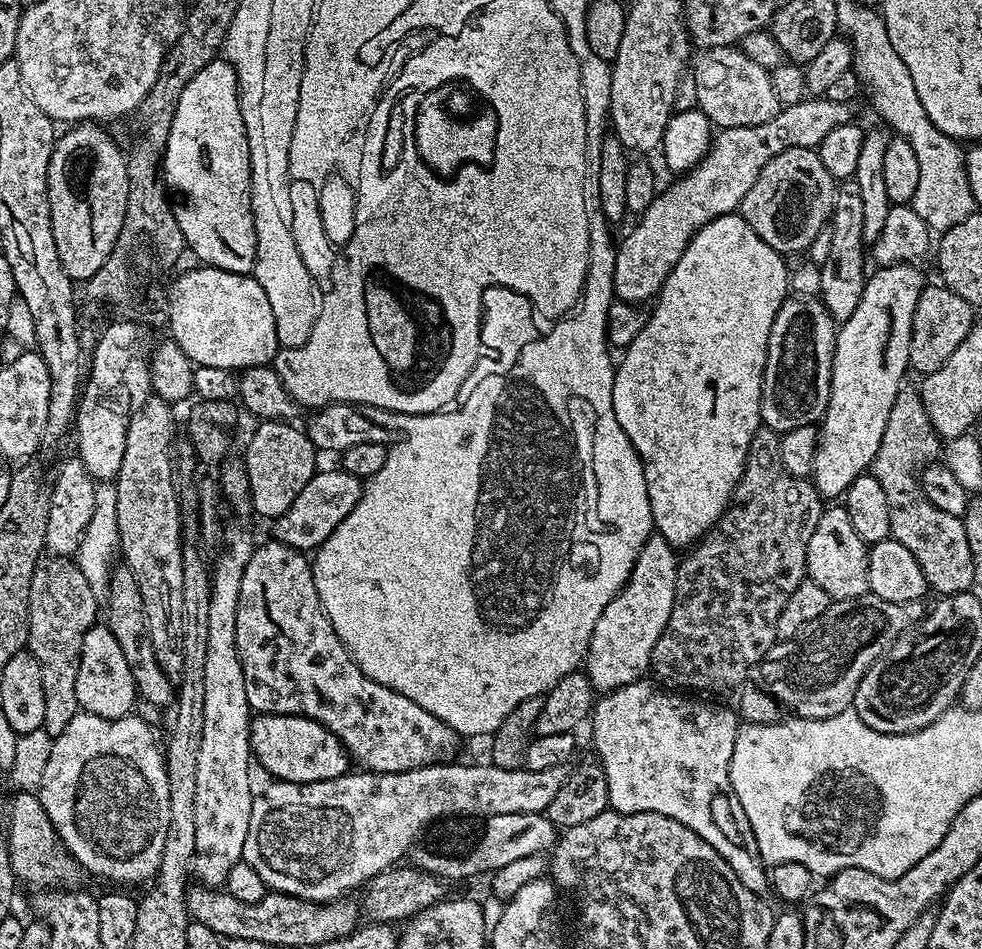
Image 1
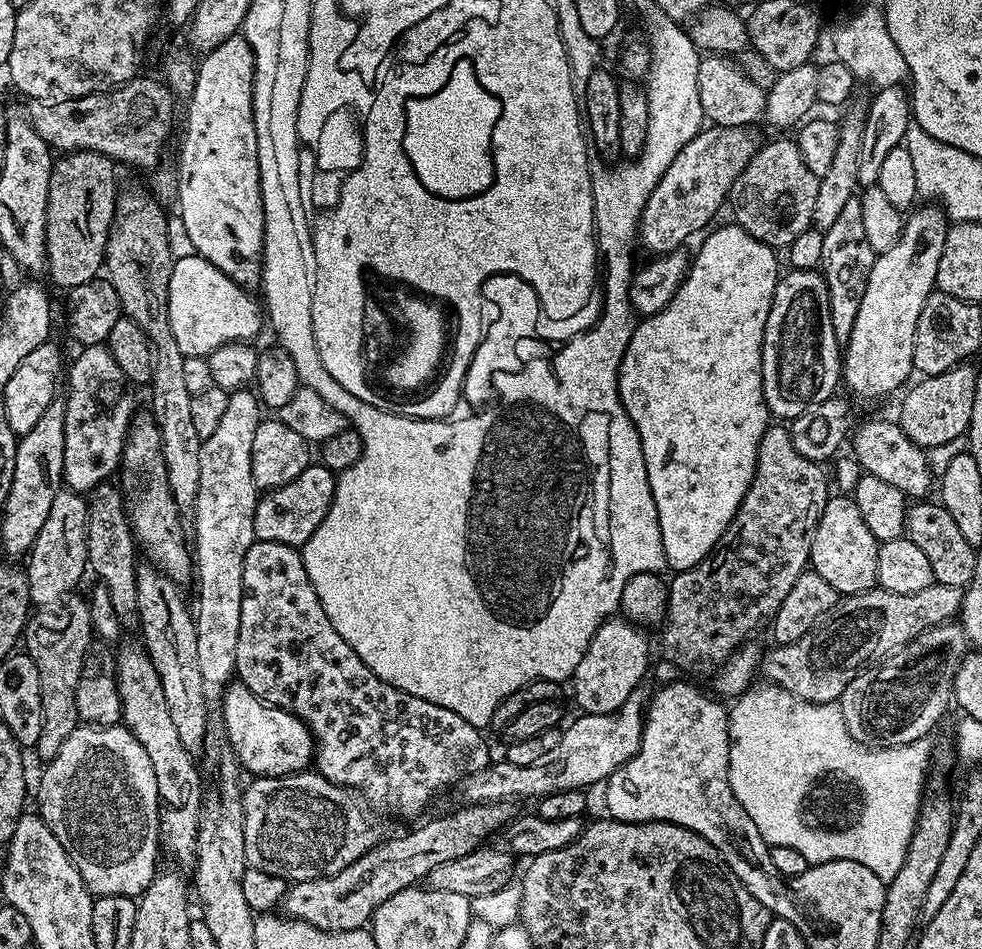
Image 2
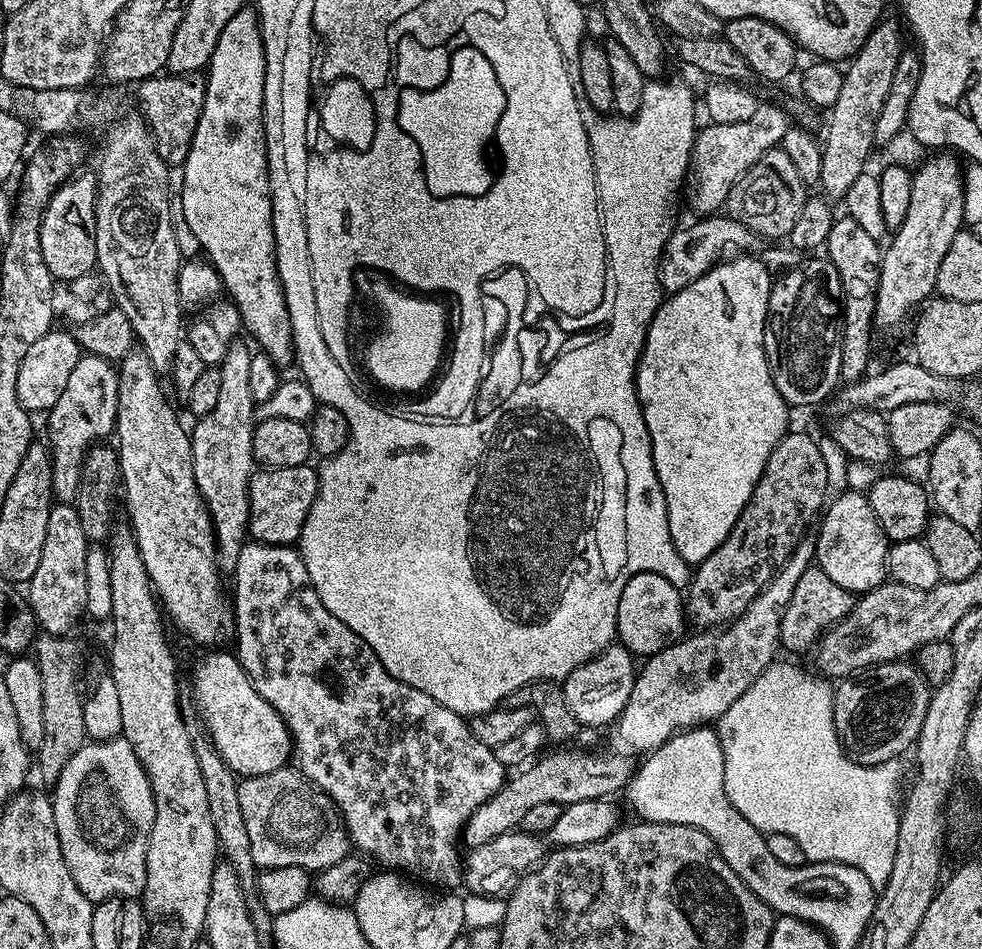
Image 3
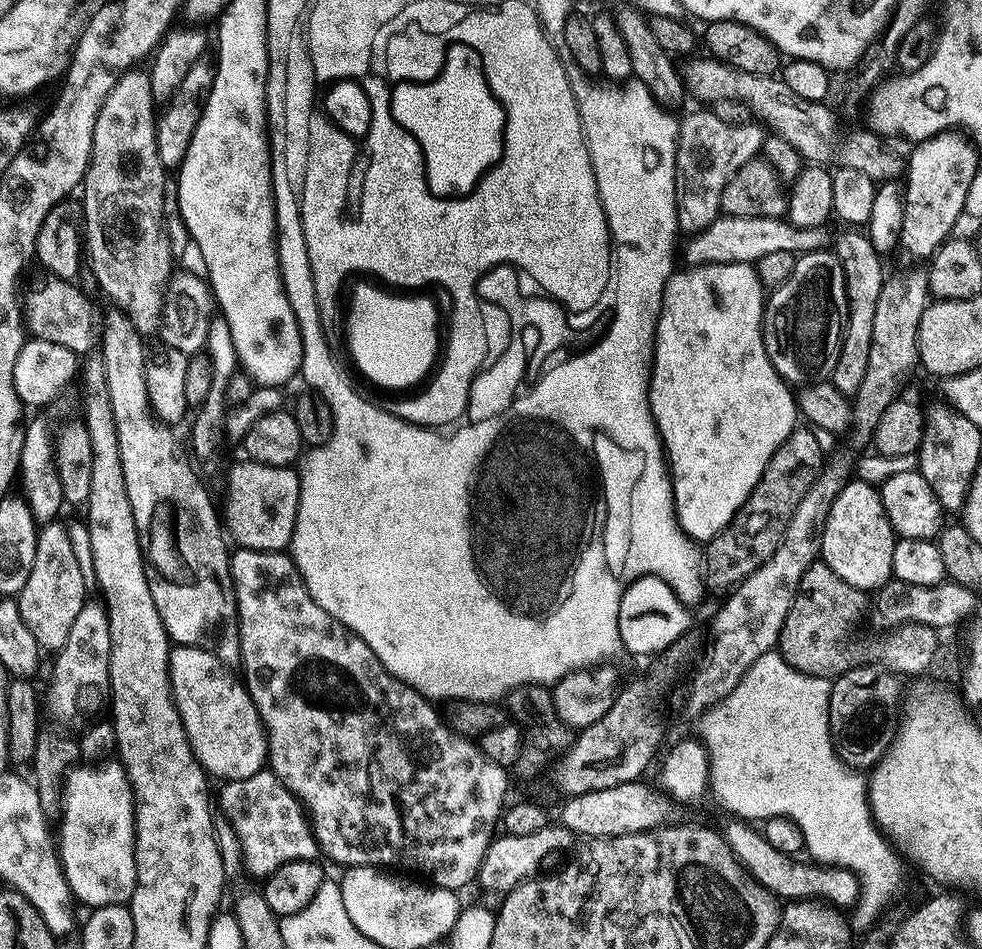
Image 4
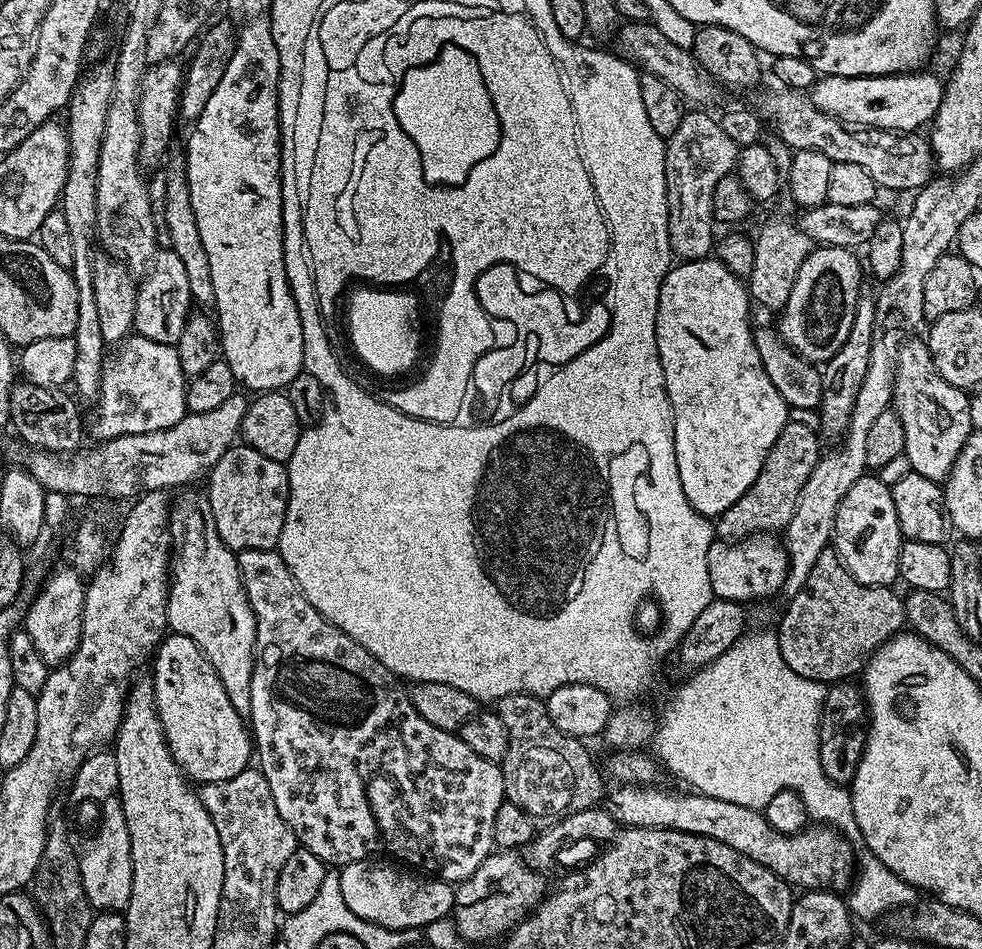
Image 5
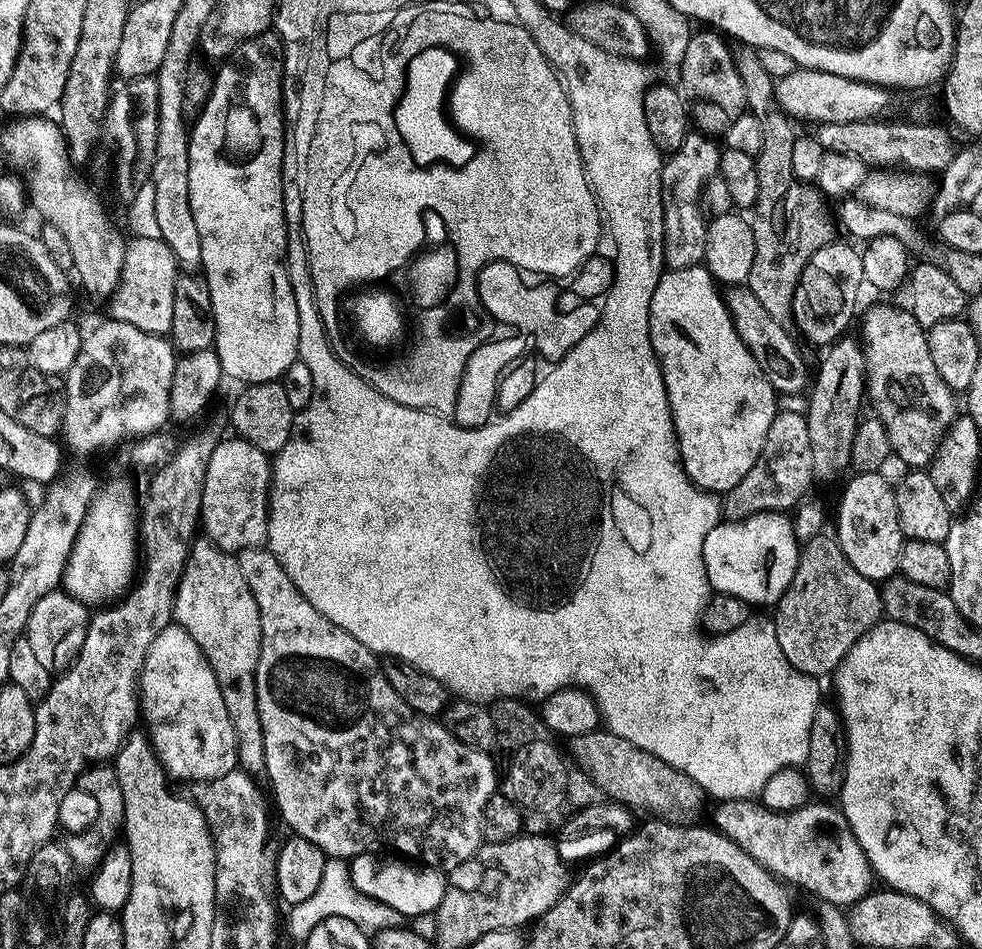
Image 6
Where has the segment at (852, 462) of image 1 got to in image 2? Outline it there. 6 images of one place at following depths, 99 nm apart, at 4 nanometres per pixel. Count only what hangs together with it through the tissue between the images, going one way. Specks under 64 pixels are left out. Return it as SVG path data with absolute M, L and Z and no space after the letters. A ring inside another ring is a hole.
M912 210L907 213L901 236L890 249L877 255L866 282L866 294L862 296L862 306L858 308L858 318L854 320L851 338L842 352L842 384L850 391L864 398L888 396L896 392L904 383L909 383L908 375L913 375L914 330L918 330L918 314L926 306L926 298L936 288L938 262L942 262L942 246L946 246L946 234L950 227L947 216L937 214L931 220L928 216Z

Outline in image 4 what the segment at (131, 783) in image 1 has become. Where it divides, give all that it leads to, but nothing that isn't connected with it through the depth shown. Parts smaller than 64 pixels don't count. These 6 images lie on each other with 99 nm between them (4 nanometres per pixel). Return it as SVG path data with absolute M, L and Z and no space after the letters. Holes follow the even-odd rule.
M104 762L99 766L73 767L66 777L64 807L58 823L58 858L71 895L88 904L89 909L128 904L136 889L136 809L124 765L119 762Z

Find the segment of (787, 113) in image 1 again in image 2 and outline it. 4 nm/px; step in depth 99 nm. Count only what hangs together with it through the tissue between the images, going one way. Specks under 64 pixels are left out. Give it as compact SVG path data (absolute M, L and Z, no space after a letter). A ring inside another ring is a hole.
M701 128L697 136L678 150L674 162L666 166L666 174L662 174L642 210L638 233L642 248L649 254L675 252L683 249L691 236L699 237L713 223L711 220L719 214L720 207L723 204L725 207L736 180L752 161L757 147L758 139L748 128Z

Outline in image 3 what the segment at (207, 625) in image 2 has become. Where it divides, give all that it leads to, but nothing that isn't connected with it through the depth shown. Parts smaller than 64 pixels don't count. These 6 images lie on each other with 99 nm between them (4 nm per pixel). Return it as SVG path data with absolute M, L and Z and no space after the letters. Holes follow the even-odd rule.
M242 340L230 343L227 354L219 365L221 388L218 393L217 405L210 414L199 417L196 426L191 429L191 466L194 470L195 485L212 517L213 530L216 534L216 565L226 574L236 568L238 556L245 546L248 535L249 498L248 486L254 474L253 430L255 420L255 400L250 394L250 362L253 353Z

